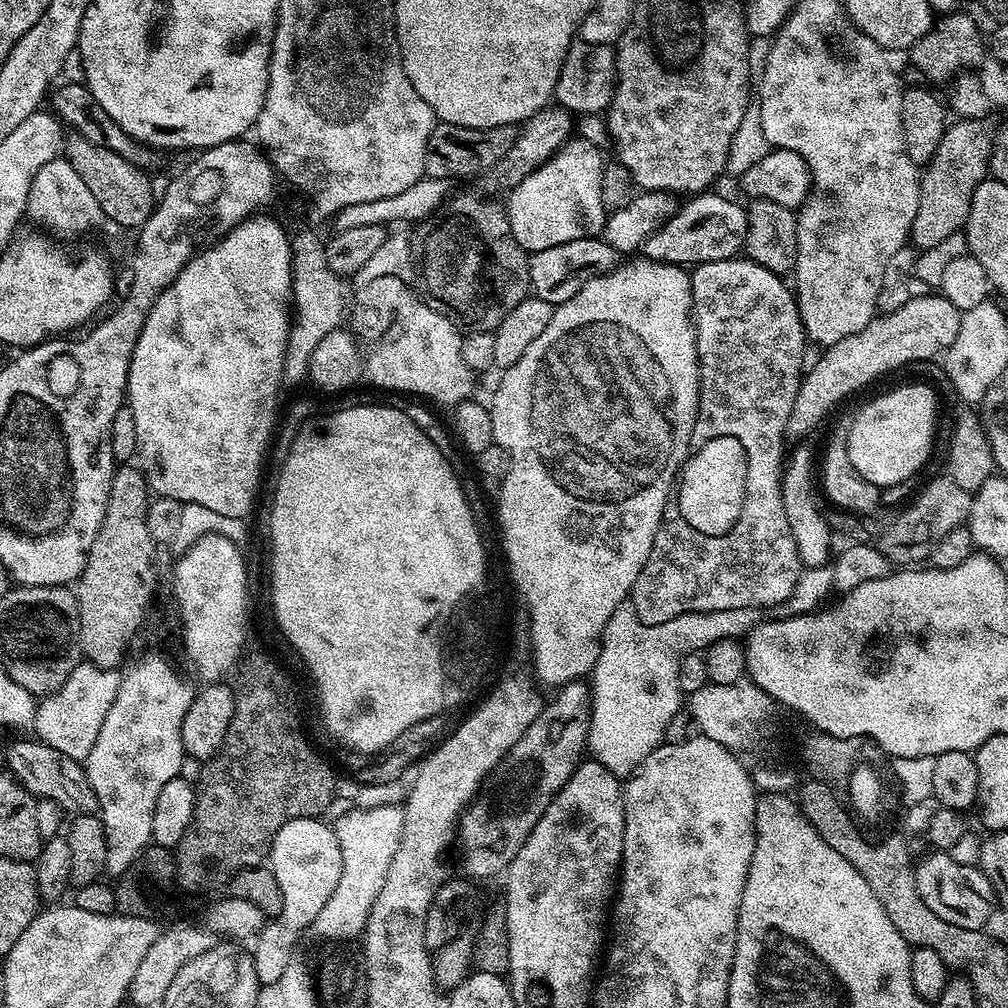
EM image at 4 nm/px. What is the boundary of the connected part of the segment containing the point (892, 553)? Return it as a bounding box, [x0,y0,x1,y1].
[878,474,973,566]

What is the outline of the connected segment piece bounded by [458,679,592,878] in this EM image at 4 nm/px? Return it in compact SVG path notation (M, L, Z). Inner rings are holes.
M583 679L572 680L569 684L559 685L553 700L549 699L544 708L530 722L526 734L514 742L514 746L500 759L500 765L488 775L477 797L464 809L458 821L458 848L460 844L460 864L464 867L463 875L496 876L505 871L512 859L522 850L526 838L538 826L546 814L550 802L566 786L576 767L582 762L588 746L588 731L592 717L592 689Z

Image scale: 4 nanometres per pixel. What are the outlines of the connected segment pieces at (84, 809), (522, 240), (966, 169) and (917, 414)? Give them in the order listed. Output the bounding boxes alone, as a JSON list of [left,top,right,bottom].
[[7,738,97,814],[506,139,606,254],[910,119,994,250],[849,384,936,489]]

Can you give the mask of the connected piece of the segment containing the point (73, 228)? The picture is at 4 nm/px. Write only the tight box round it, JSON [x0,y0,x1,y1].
[27,158,105,236]

